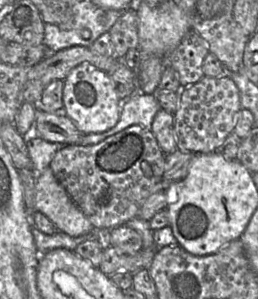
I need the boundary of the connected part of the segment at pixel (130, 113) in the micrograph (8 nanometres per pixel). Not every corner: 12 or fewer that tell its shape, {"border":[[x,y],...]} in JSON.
{"border":[[136,87],[122,100],[118,123],[106,132],[83,135],[95,145],[132,125],[152,132],[161,106]]}

